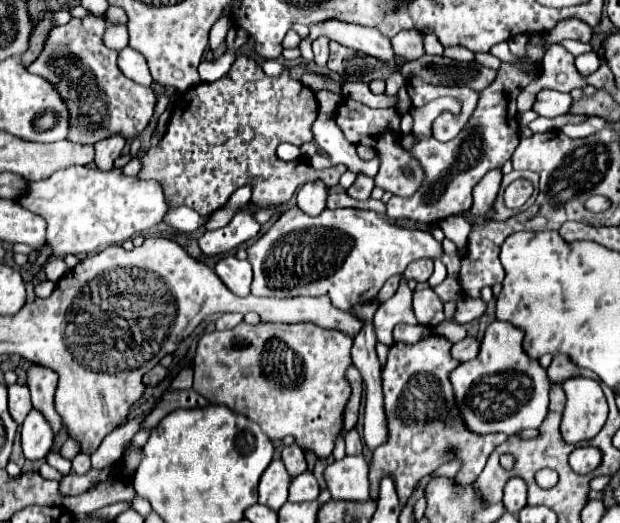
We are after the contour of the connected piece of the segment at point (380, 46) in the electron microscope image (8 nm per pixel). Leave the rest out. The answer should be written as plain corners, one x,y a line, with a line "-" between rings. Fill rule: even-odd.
329,20
323,24
317,24
317,28
311,28
311,34
301,40
301,56
307,62
313,62
312,42
319,36
327,36
329,40
335,40
343,46
349,46
351,50
363,52
367,56
373,56
385,64
393,62
393,48
389,38
385,38
377,28
365,28
357,24
345,24
339,20

